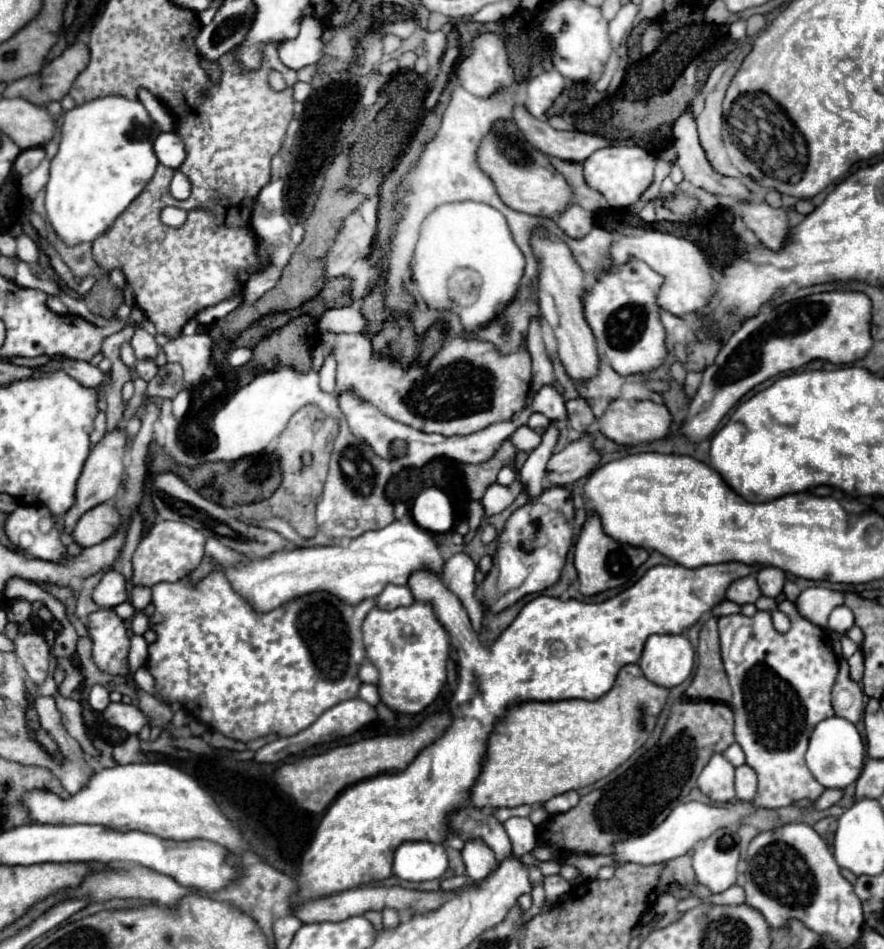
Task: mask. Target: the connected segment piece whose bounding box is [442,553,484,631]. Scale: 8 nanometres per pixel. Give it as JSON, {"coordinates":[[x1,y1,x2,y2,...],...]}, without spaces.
{"coordinates":[[456,553,446,561,442,569,442,581,446,581,446,587,462,601,474,629,480,631,484,605,480,603,480,599,476,599,474,573,476,573,474,561,466,553]]}

